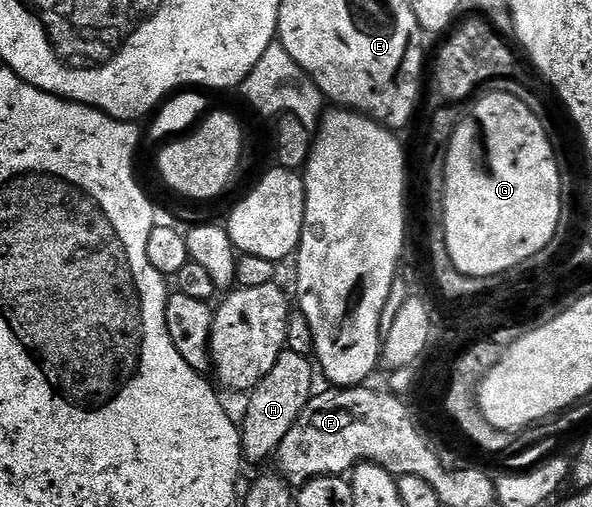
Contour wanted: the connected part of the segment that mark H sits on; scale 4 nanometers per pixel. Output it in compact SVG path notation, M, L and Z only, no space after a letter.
M285 349L281 357L277 357L277 365L273 365L255 390L246 396L247 412L241 418L241 434L243 457L248 464L263 463L278 452L281 441L285 441L289 429L297 425L297 417L301 417L316 390L315 375L317 379L316 364L308 356Z

